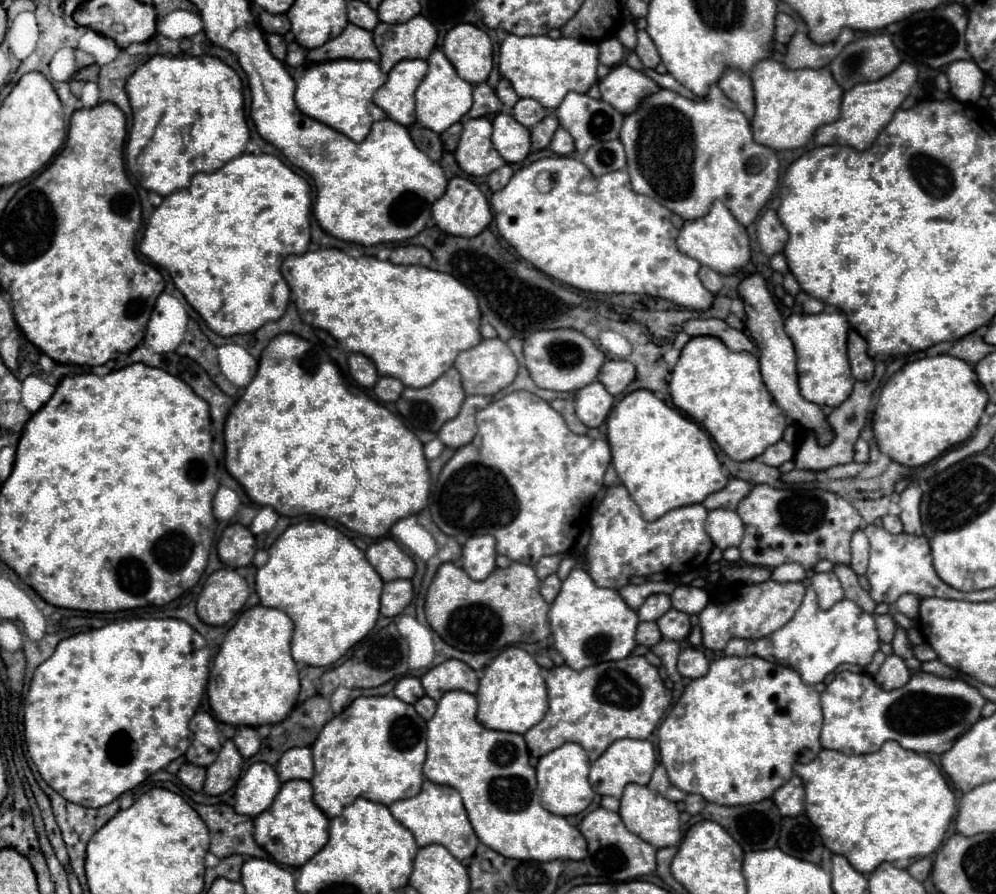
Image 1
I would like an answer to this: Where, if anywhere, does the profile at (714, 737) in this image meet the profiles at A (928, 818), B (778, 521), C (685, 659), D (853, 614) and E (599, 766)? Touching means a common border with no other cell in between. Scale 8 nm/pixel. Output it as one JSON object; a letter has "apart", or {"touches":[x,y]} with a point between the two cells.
{"A":{"touches":[806,762]},"B":"apart","C":{"touches":[703,675]},"D":{"touches":[773,662]},"E":{"touches":[657,753]}}

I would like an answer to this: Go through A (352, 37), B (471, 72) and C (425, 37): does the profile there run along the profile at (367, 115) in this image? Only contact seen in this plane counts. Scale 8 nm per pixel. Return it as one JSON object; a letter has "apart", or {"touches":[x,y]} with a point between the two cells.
{"A":{"touches":[344,58]},"B":"apart","C":{"touches":[381,69]}}

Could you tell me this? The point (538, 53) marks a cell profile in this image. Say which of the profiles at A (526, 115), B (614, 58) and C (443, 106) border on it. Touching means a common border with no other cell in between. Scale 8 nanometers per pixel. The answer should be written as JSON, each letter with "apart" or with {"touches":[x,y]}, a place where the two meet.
{"A":{"touches":[537,102]},"B":{"touches":[598,53]},"C":"apart"}

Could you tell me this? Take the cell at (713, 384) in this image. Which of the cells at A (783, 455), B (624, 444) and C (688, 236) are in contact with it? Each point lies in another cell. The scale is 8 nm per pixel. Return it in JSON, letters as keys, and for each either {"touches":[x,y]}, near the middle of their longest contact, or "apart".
{"A":{"touches":[769,446]},"B":{"touches":[696,421]},"C":"apart"}

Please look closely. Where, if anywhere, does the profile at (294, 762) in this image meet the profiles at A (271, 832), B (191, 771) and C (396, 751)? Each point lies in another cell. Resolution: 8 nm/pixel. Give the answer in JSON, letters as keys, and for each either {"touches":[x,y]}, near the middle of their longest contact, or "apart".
{"A":{"touches":[295,779]},"B":"apart","C":{"touches":[313,764]}}

